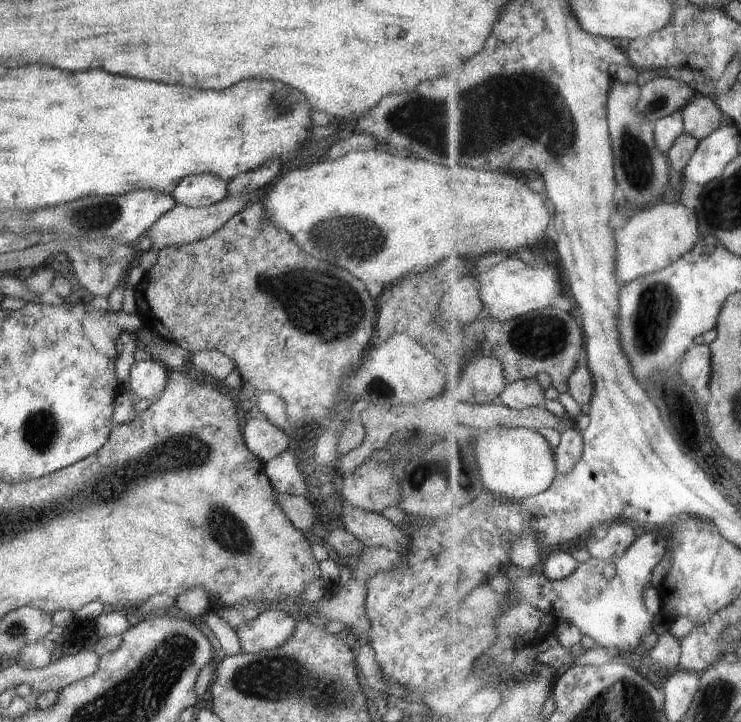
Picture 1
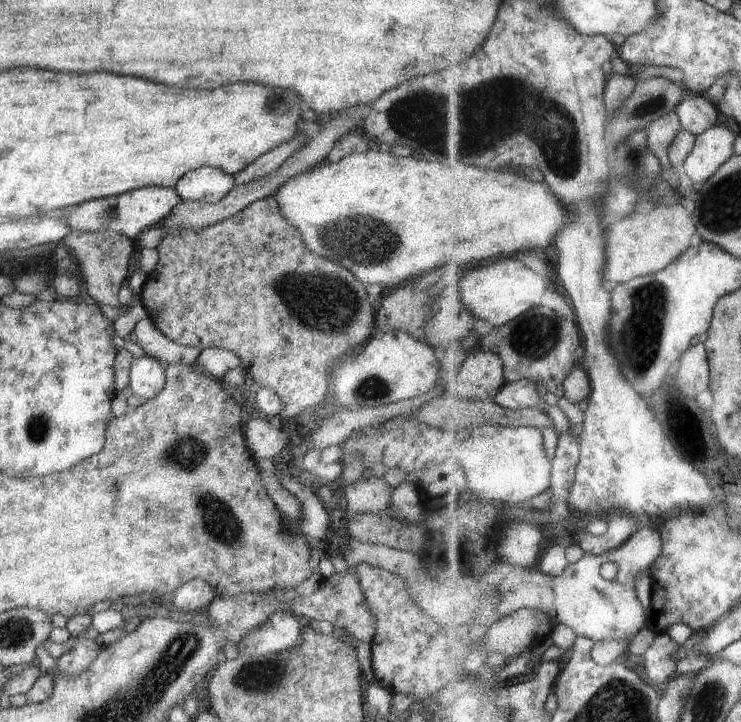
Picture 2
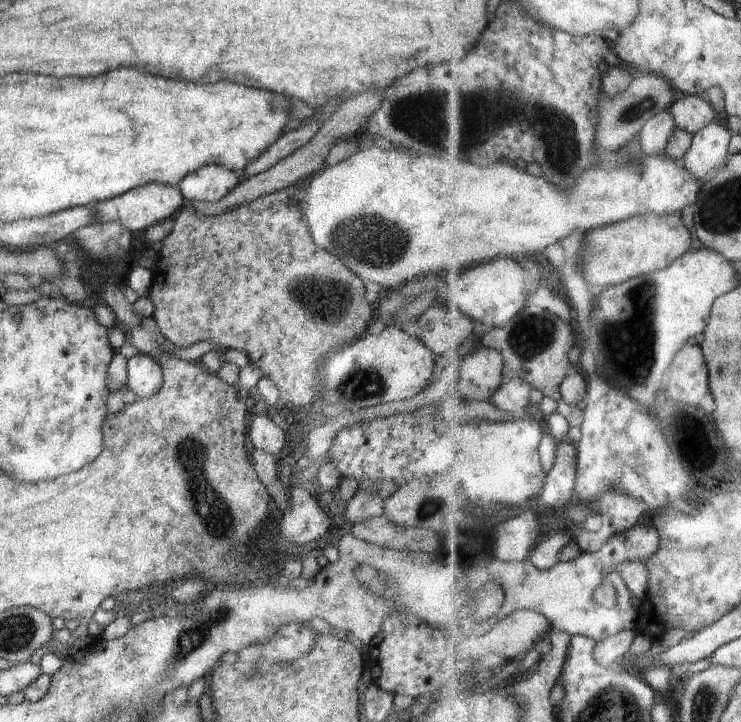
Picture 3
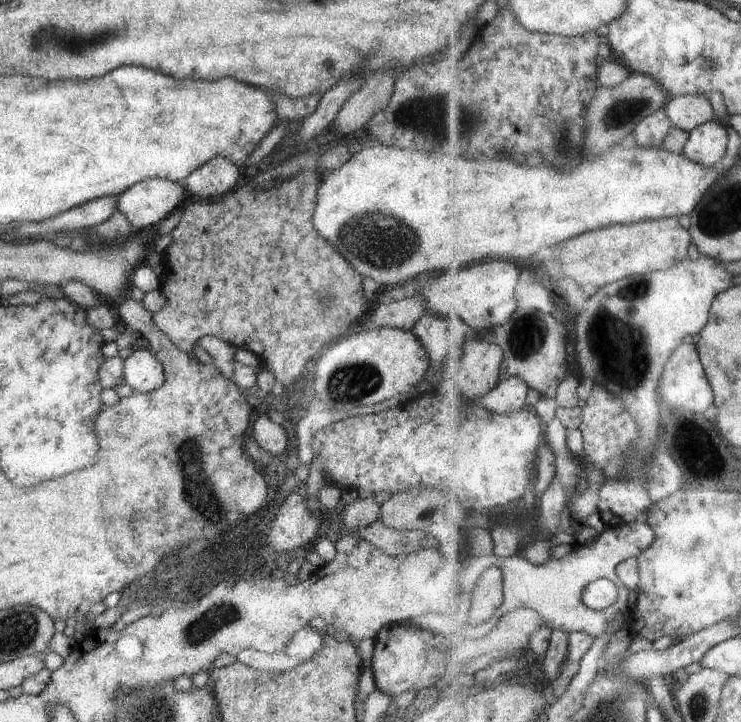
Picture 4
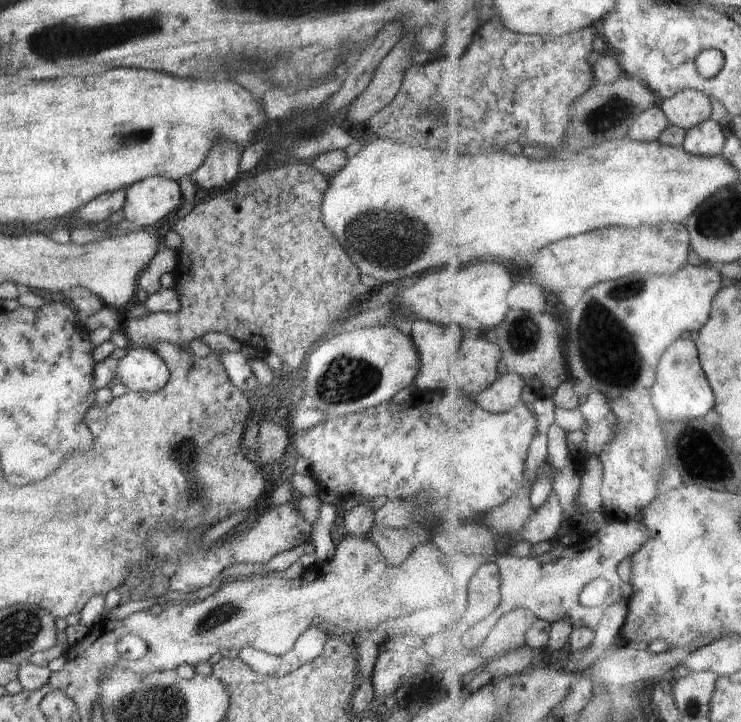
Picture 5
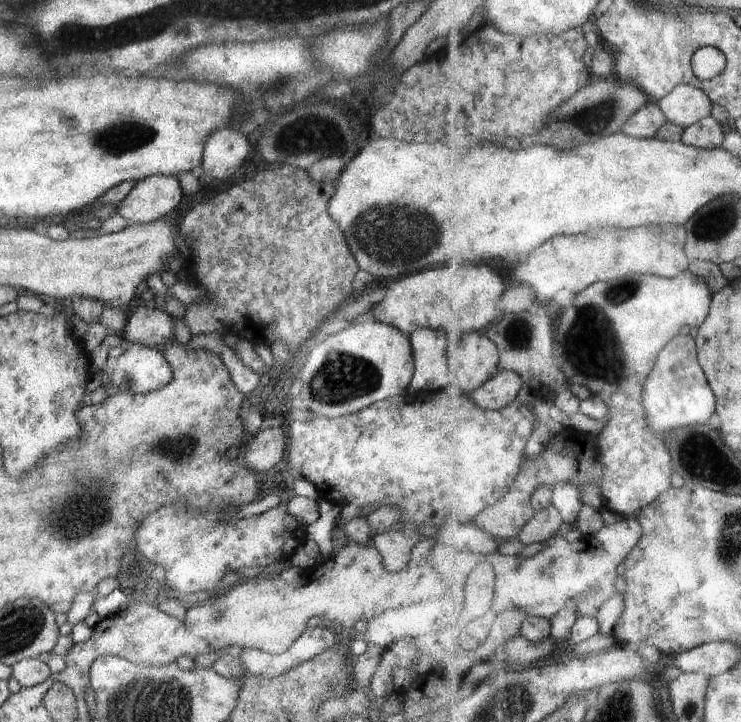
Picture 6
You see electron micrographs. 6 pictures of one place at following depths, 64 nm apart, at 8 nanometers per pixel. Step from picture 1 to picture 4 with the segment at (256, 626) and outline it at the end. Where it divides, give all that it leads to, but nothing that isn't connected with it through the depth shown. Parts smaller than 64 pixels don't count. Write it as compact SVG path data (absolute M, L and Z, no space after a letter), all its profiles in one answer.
M308 624L294 632L292 636L294 640L282 652L268 654L246 649L243 650L240 659L244 665L260 670L260 672L288 672L296 668L298 664L314 658L320 652L323 637L322 632Z

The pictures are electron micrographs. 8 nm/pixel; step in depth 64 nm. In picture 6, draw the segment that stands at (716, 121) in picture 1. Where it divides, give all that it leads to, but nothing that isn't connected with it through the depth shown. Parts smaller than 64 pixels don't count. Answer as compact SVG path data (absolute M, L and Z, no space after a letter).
M682 84L658 103L668 120L686 128L712 116L714 108L709 93L693 84Z

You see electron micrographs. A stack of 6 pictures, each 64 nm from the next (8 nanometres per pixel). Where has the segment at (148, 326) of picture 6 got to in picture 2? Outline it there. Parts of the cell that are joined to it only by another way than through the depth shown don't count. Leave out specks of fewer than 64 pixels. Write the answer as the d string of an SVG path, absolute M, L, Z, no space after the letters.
M274 196L254 202L228 220L222 220L220 224L206 226L202 230L182 230L176 236L165 236L157 246L159 261L154 270L147 275L142 292L138 297L148 310L148 318L156 324L156 328L166 338L181 344L182 346L204 350L215 348L232 352L242 362L241 369L248 372L248 376L254 383L260 384L261 388L272 388L278 393L284 405L298 404L309 410L320 407L320 402L326 402L332 384L332 367L343 358L356 356L365 342L374 336L375 333L375 305L368 301L366 285L360 282L354 274L337 262L314 256L310 252L298 232L280 212L278 202Z

